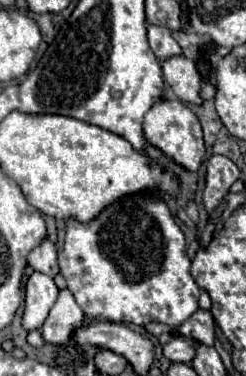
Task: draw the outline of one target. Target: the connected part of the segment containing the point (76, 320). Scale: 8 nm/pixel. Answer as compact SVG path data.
M61 290L41 332L43 332L45 342L63 344L75 334L77 328L83 326L83 322L85 322L85 314L75 302L73 294L69 290Z

